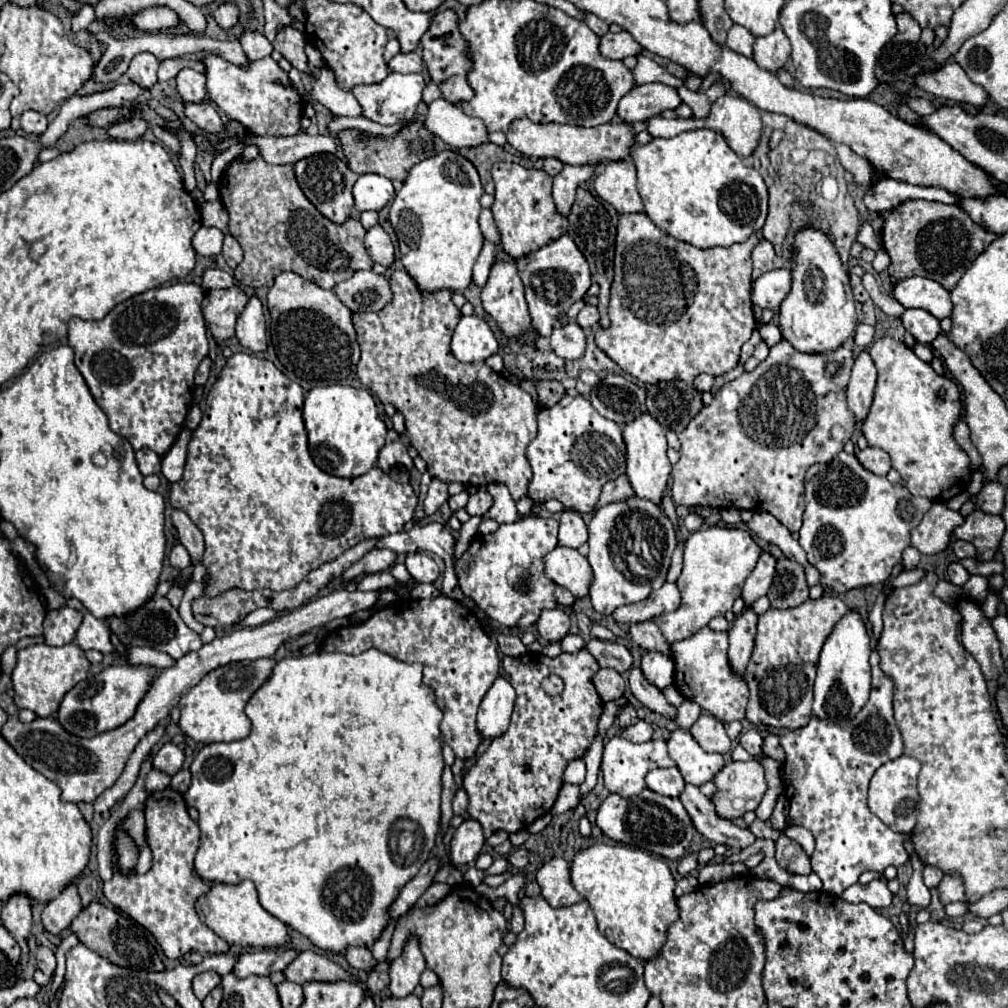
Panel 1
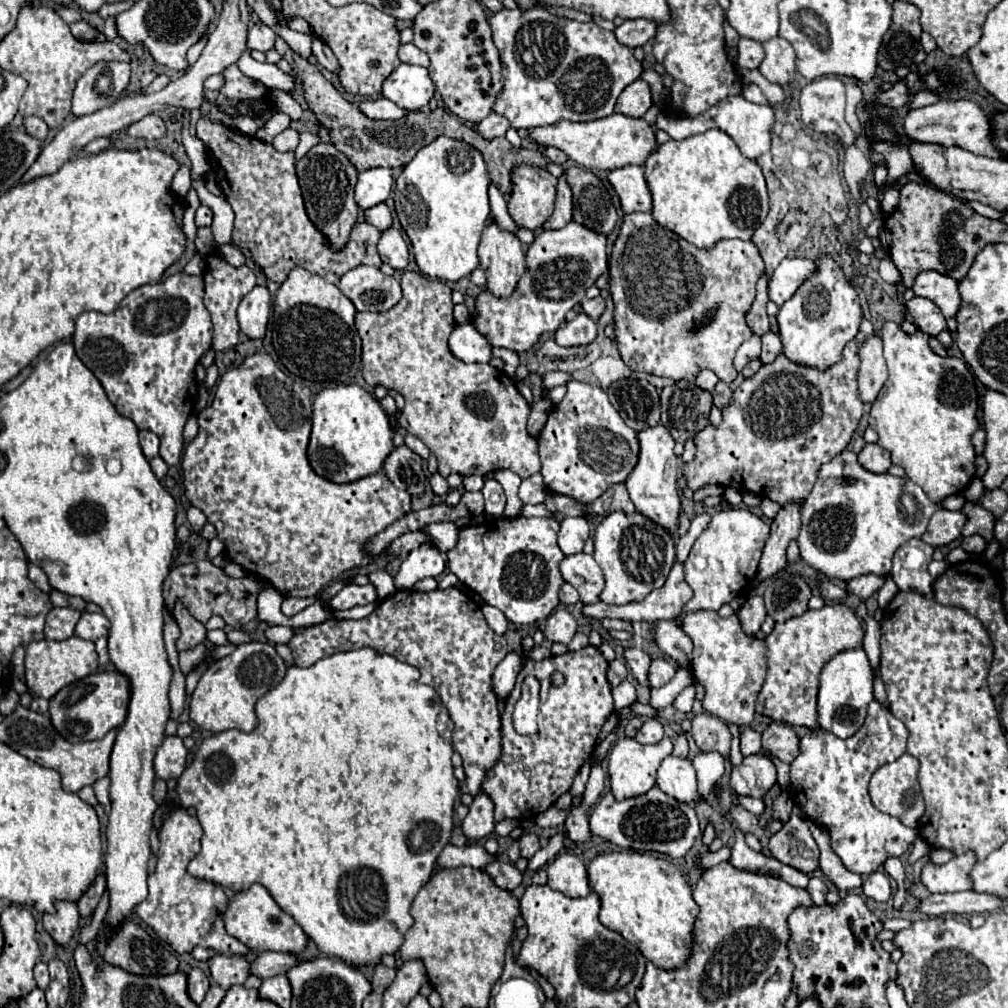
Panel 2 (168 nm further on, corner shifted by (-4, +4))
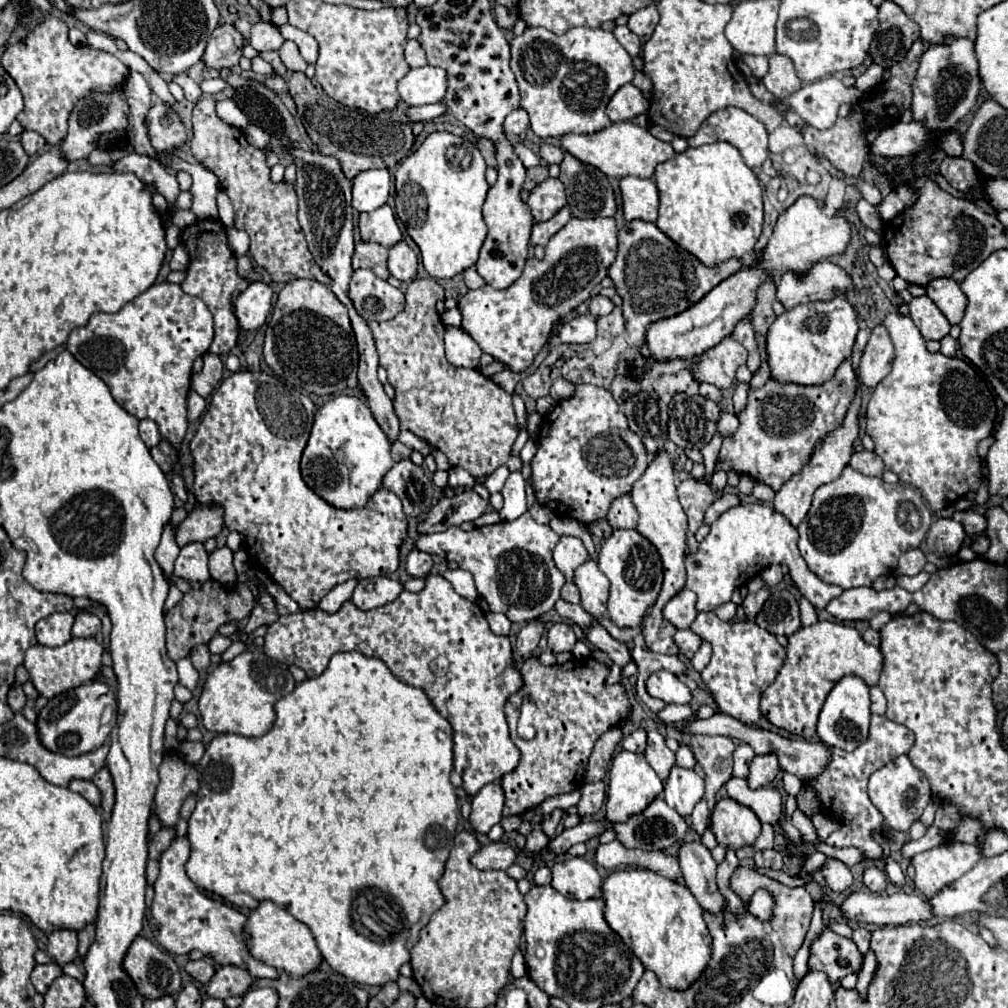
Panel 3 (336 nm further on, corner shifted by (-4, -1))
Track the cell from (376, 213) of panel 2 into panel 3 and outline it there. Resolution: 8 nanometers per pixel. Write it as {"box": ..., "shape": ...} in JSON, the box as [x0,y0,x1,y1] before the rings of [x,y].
{"box":[360,205,402,247],"shape":[[[382,205],[380,209],[372,213],[360,213],[360,235],[364,241],[374,241],[384,247],[392,247],[402,239],[400,227],[394,219],[394,213],[388,205]]]}

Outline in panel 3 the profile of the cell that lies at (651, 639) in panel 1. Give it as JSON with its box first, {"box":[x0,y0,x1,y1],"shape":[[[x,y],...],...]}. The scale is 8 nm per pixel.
{"box":[674,629,702,659],"shape":[[[678,629],[674,633],[674,643],[680,649],[680,655],[684,655],[686,659],[692,659],[692,655],[698,651],[698,647],[702,645],[702,641],[698,639],[698,635],[694,635],[690,629]]]}

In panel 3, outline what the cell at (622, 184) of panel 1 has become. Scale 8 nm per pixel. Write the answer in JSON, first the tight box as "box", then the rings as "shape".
{"box":[620,177,658,221],"shape":[[[622,177],[620,191],[622,191],[622,201],[624,201],[626,221],[634,221],[634,219],[656,221],[656,217],[658,217],[658,189],[652,179]]]}

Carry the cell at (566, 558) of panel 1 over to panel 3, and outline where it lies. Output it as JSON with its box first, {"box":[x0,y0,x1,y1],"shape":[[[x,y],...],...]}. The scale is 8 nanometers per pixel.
{"box":[574,559,608,619],"shape":[[[588,559],[574,571],[574,583],[580,589],[580,605],[600,619],[606,613],[606,599],[608,599],[608,579],[600,573],[596,561]]]}

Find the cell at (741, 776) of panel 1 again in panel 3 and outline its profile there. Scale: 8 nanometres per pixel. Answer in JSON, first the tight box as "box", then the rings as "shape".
{"box":[748,755,780,789],"shape":[[[756,755],[750,763],[750,775],[748,775],[748,785],[750,789],[760,789],[768,787],[780,771],[776,755]]]}

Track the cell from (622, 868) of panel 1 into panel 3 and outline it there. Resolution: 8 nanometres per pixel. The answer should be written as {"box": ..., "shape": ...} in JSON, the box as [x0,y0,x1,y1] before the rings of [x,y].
{"box":[602,867,710,989],"shape":[[[638,867],[614,869],[602,881],[602,897],[606,903],[604,919],[610,925],[610,929],[622,937],[622,941],[634,951],[634,955],[642,961],[646,969],[658,975],[664,987],[686,989],[690,983],[694,983],[694,979],[698,979],[698,975],[710,961],[710,933],[702,919],[702,907],[682,881],[668,879],[650,869],[638,869]]]}

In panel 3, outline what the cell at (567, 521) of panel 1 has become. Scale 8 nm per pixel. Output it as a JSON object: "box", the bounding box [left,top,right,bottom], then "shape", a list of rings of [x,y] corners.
{"box":[554,537,588,579],"shape":[[[562,537],[554,547],[554,563],[568,579],[572,579],[574,567],[584,561],[588,561],[588,553],[578,537]]]}

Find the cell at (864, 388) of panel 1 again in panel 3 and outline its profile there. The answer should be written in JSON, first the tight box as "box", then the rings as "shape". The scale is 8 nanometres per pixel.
{"box":[858,325,894,389],"shape":[[[878,325],[874,327],[860,359],[860,367],[858,367],[860,383],[868,389],[874,389],[890,373],[892,361],[894,361],[892,341],[888,337],[888,331],[882,325]]]}

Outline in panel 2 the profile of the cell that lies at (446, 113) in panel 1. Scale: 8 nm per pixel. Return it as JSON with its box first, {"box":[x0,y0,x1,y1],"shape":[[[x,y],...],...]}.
{"box":[478,114,510,138],"shape":[[[490,114],[486,120],[482,120],[478,124],[478,132],[484,138],[496,138],[496,136],[504,136],[506,130],[510,130],[510,122],[506,116],[502,114]]]}

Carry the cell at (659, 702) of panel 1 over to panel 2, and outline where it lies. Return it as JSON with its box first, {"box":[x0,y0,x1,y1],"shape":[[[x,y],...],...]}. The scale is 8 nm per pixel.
{"box":[624,648,650,686],"shape":[[[624,648],[624,658],[630,670],[634,672],[636,680],[642,686],[648,686],[648,666],[650,666],[650,656],[638,648]]]}

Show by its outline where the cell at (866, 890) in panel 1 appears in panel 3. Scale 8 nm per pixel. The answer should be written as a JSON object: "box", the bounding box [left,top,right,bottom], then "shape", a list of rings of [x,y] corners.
{"box":[864,867,886,893],"shape":[[[868,867],[864,871],[864,885],[874,893],[884,893],[886,891],[886,873],[876,867]]]}

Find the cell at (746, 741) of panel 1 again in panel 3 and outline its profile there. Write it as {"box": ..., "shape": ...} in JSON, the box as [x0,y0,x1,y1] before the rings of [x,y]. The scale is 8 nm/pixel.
{"box":[734,743,756,777],"shape":[[[740,743],[734,751],[734,777],[746,777],[748,775],[748,763],[756,757],[754,749],[746,743]]]}

